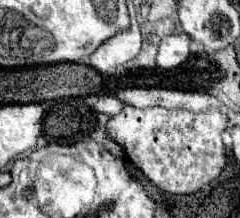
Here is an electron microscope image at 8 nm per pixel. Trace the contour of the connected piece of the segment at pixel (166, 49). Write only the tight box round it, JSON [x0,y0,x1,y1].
[156,33,191,70]

